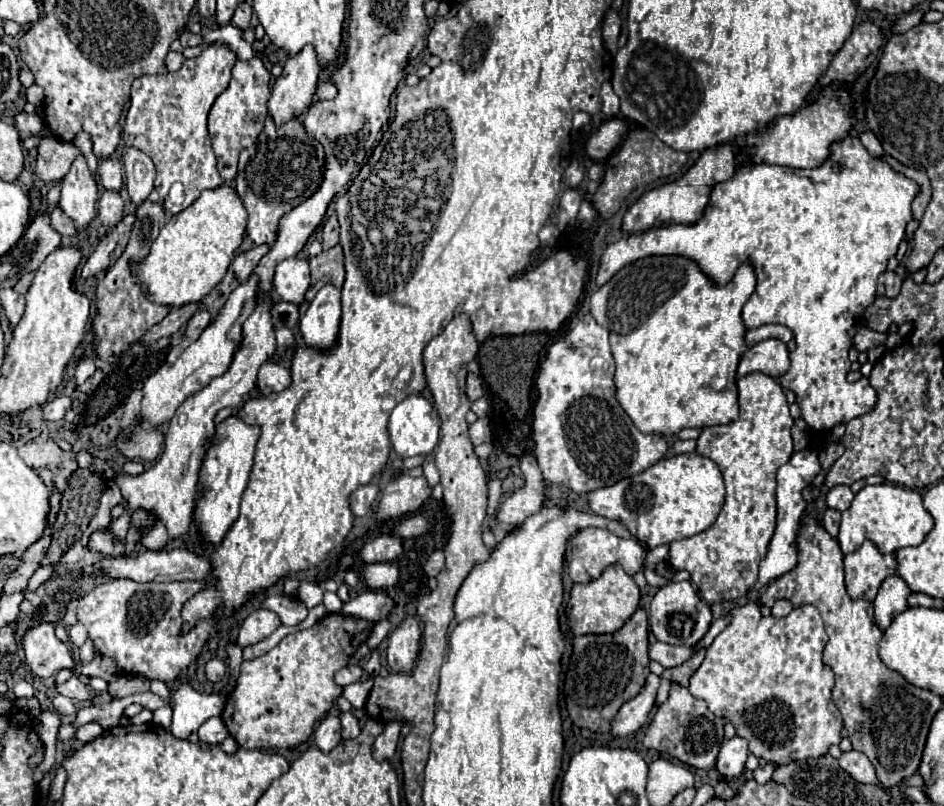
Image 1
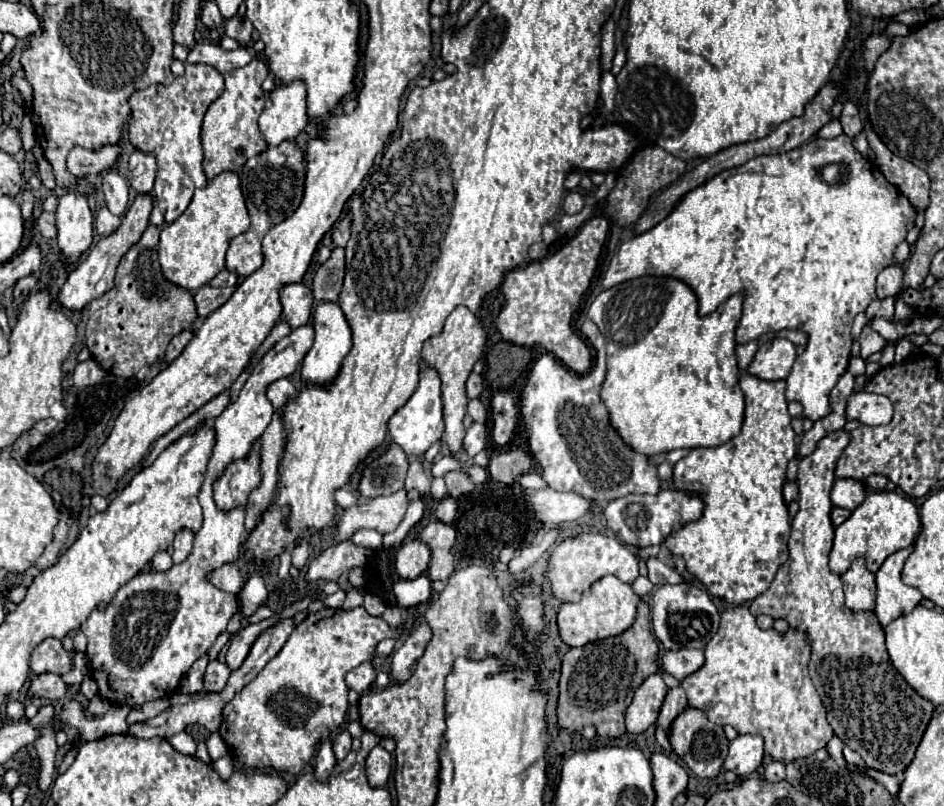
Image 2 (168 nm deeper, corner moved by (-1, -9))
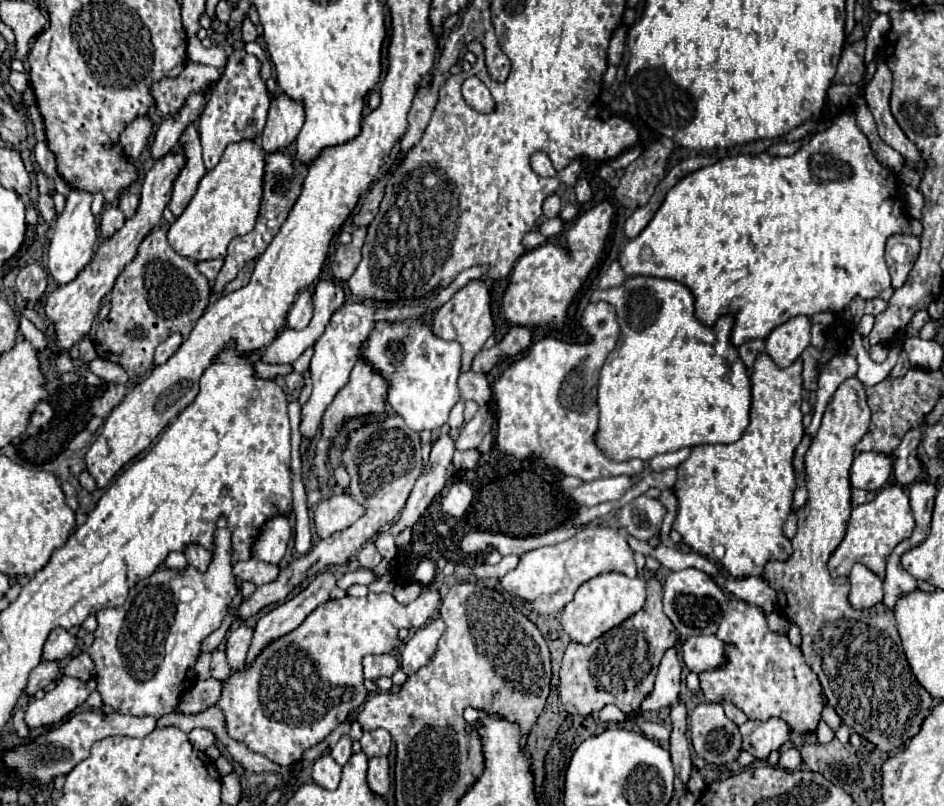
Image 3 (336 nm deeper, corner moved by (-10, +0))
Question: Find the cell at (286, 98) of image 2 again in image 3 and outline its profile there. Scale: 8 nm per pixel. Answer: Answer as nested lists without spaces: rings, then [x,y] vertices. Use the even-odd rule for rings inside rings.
[[[284,92],[270,102],[268,122],[262,132],[262,148],[264,152],[276,152],[290,146],[306,118],[304,104],[300,100],[292,100]]]

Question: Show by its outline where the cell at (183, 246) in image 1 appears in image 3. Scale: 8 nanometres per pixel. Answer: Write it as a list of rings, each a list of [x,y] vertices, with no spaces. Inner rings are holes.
[[[238,142],[232,144],[224,150],[224,156],[220,164],[212,170],[206,172],[206,176],[200,180],[198,190],[182,216],[176,218],[174,224],[168,228],[168,242],[170,246],[184,258],[190,258],[192,262],[204,262],[204,260],[216,260],[216,258],[226,258],[226,248],[232,238],[248,234],[258,216],[260,208],[260,198],[262,198],[262,178],[264,178],[264,152],[256,142]]]

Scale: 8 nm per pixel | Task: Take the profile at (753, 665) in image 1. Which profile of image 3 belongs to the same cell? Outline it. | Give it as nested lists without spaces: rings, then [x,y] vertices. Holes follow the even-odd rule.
[[[730,600],[728,614],[724,616],[724,622],[720,624],[716,636],[726,642],[726,662],[710,672],[700,674],[700,690],[706,696],[708,702],[724,704],[732,702],[736,708],[740,708],[750,720],[768,720],[768,718],[782,718],[790,732],[804,736],[804,734],[814,734],[820,720],[822,720],[822,710],[824,710],[824,696],[822,696],[822,686],[818,676],[810,670],[806,664],[802,652],[798,646],[792,646],[788,636],[776,634],[768,628],[764,612],[748,602],[742,600]]]

